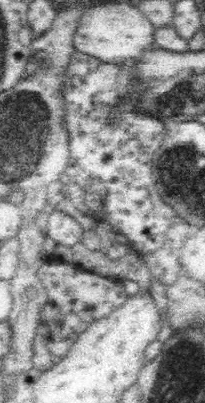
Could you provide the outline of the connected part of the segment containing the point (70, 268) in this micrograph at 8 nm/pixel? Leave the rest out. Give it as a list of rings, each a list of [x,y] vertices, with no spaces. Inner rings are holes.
[[[42,261],[37,271],[39,280],[48,294],[48,299],[39,314],[39,325],[44,329],[37,329],[33,341],[33,365],[36,366],[36,359],[40,362],[40,370],[51,368],[53,364],[67,353],[72,342],[76,341],[77,335],[84,332],[90,323],[102,318],[102,301],[106,293],[106,301],[110,303],[112,310],[120,306],[127,297],[124,282],[119,279],[96,276],[85,272],[77,266],[62,261]]]

